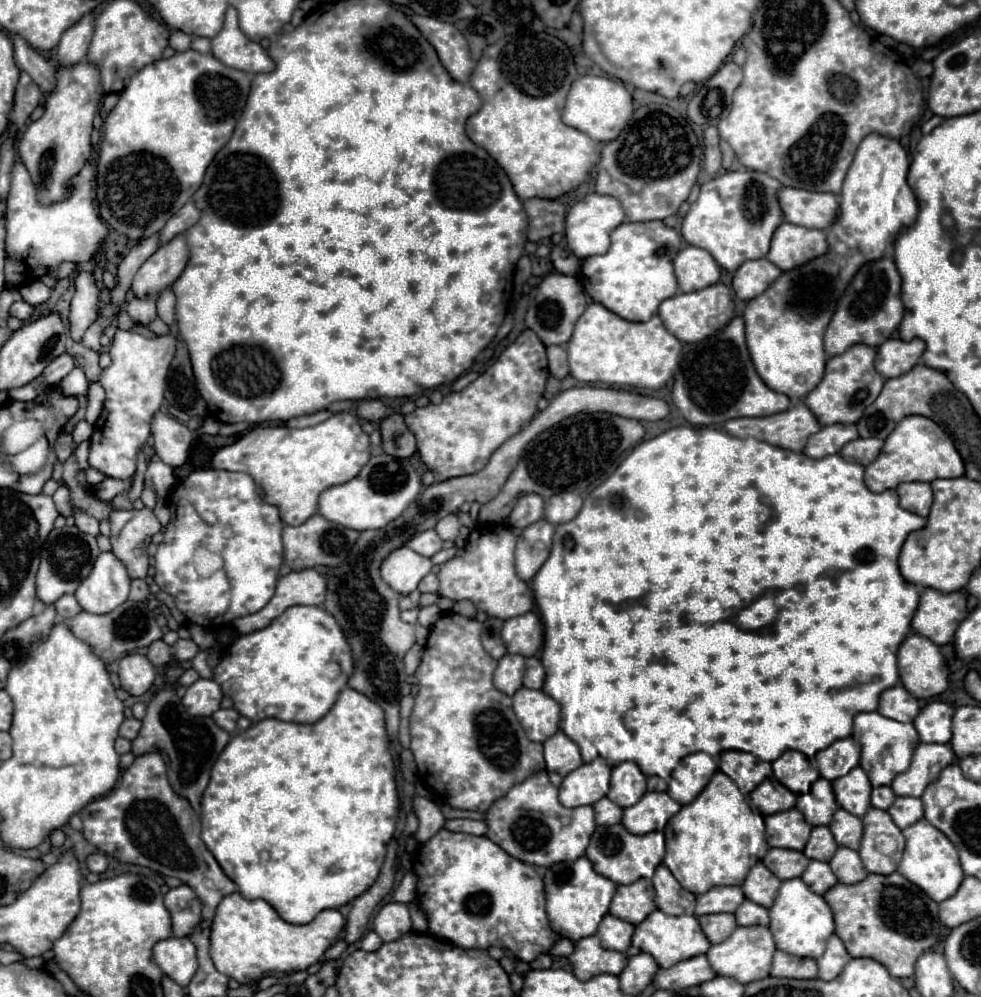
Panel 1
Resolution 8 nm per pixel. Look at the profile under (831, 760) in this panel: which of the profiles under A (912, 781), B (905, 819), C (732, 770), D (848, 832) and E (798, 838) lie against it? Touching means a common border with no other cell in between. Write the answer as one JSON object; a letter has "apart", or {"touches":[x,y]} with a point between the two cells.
{"A":"apart","B":"apart","C":"apart","D":"apart","E":"apart"}

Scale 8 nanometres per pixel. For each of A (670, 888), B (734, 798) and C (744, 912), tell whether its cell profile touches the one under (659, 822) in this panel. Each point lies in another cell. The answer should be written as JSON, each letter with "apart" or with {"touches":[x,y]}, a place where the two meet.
{"A":"apart","B":{"touches":[672,817]},"C":"apart"}

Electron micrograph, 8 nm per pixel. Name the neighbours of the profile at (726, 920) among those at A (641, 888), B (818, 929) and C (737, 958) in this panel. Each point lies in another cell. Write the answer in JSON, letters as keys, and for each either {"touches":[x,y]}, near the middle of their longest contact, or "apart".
{"A":"apart","B":"apart","C":{"touches":[726,937]}}

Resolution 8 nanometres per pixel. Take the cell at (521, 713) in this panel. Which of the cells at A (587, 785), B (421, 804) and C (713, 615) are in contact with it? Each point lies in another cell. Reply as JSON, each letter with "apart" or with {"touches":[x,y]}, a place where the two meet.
{"A":"apart","B":"apart","C":{"touches":[557,703]}}

